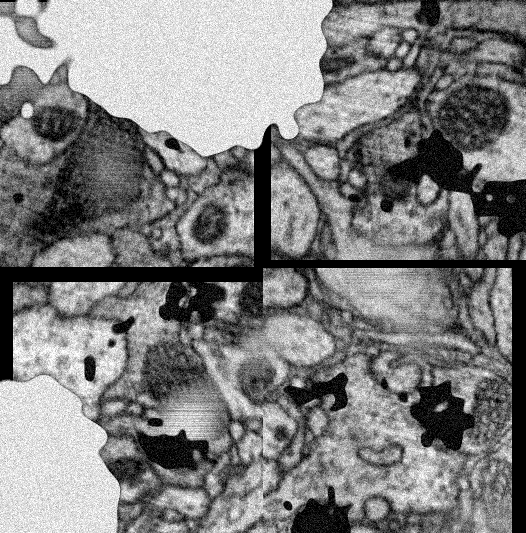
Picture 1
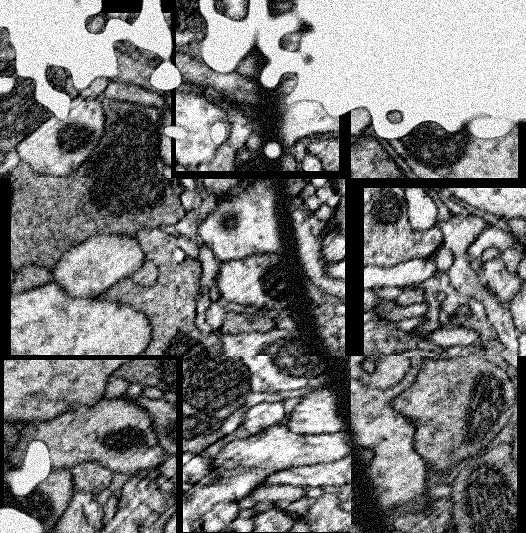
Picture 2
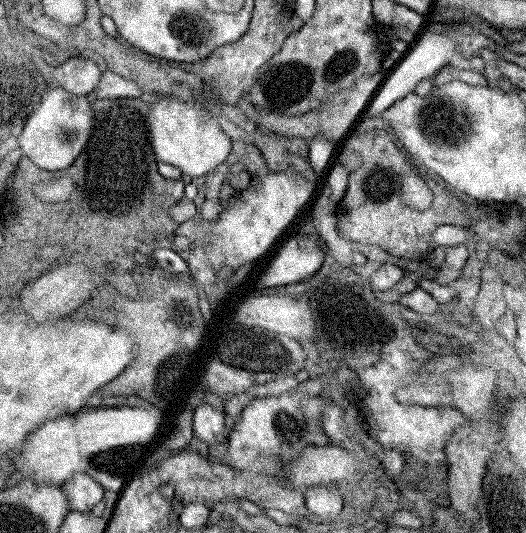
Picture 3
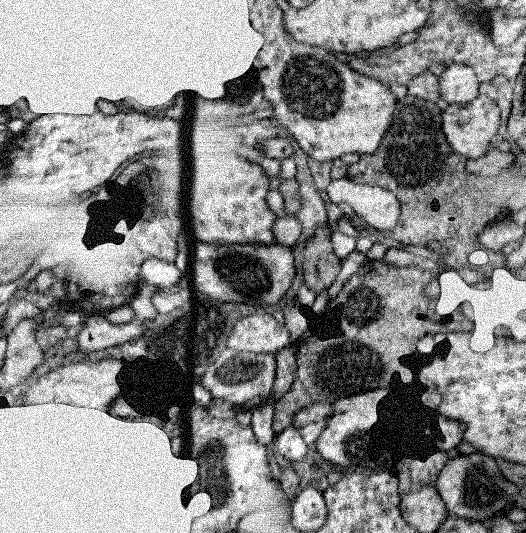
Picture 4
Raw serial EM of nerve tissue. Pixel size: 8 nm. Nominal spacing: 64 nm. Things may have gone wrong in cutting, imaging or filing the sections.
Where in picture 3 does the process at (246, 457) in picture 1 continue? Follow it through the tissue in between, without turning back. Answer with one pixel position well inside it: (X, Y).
(209, 424)

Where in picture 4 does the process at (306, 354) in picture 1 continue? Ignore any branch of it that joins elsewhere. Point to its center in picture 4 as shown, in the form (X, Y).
(262, 333)

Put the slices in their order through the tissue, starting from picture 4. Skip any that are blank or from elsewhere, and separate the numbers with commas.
4, 3, 2, 1

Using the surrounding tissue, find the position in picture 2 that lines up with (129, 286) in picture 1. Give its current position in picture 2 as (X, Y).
(150, 272)

